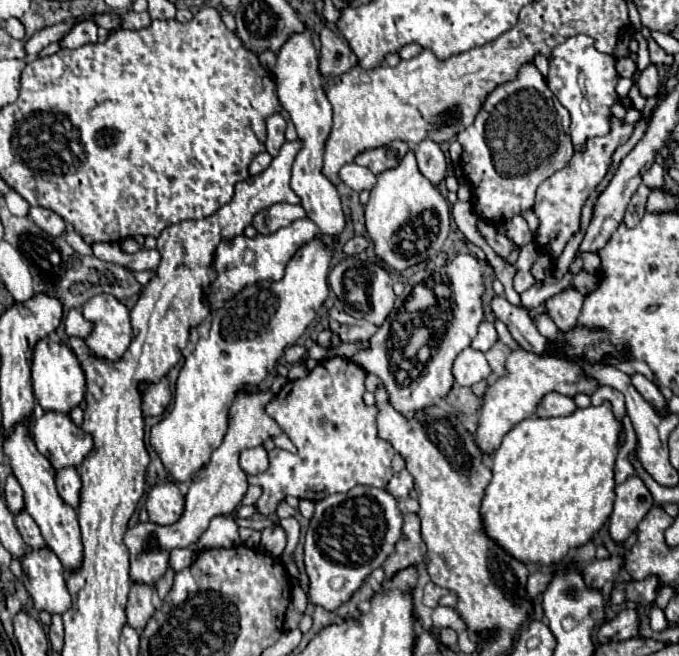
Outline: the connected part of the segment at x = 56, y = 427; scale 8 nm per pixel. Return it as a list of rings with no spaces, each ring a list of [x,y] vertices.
[[[43,412],[43,416],[35,418],[33,440],[53,468],[79,466],[93,448],[89,432],[83,432],[83,428],[63,412]]]

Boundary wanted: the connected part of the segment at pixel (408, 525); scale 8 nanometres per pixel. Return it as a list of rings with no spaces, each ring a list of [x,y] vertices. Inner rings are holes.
[[[405,514],[403,536],[395,544],[395,554],[391,554],[383,564],[385,578],[391,580],[403,568],[421,566],[423,562],[425,562],[425,552],[423,552],[423,540],[419,534],[419,516],[417,514]]]

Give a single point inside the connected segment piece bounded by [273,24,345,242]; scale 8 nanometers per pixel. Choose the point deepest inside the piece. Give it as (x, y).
(299, 83)

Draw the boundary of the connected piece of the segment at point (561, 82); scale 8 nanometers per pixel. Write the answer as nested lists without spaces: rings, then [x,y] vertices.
[[[577,34],[573,38],[567,38],[553,50],[553,56],[549,60],[547,84],[555,98],[571,114],[571,138],[575,150],[581,150],[587,138],[605,136],[609,132],[609,108],[611,104],[619,102],[619,96],[615,92],[617,78],[619,74],[615,70],[615,58],[597,52],[591,36]]]

